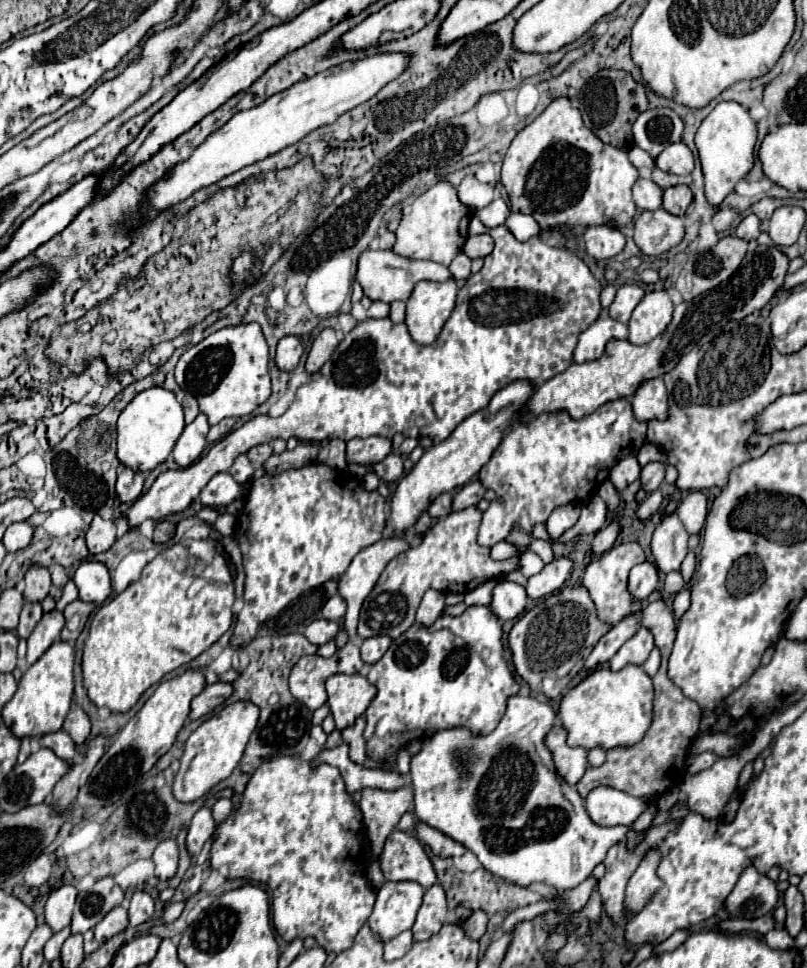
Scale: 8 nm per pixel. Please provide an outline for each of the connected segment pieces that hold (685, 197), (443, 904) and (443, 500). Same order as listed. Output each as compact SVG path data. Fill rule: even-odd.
M675 185L671 189L665 189L663 193L663 209L679 217L685 215L691 201L693 201L693 193L687 185Z
M433 885L425 891L423 897L423 905L417 913L417 921L413 925L413 939L415 941L425 941L431 935L435 935L443 923L447 921L449 913L447 913L447 901L445 901L445 893L441 885Z
M443 493L443 495L439 495L435 501L433 501L433 505L429 507L429 515L431 517L445 517L445 515L449 515L451 513L451 501L453 501L453 495L451 493Z

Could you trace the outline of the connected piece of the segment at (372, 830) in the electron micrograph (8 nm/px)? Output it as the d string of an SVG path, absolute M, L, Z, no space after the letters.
M411 785L401 787L397 791L381 791L369 787L361 789L359 809L363 813L367 845L373 855L381 853L387 835L395 829L395 825L407 811L411 799L413 799Z

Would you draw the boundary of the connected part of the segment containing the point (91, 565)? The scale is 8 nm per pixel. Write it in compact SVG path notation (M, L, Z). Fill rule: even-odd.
M83 561L73 575L73 581L79 589L81 601L91 601L95 605L101 605L111 595L109 571L99 561Z

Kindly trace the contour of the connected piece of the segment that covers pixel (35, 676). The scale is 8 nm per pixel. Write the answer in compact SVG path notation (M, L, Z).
M57 641L35 665L25 671L15 697L3 709L3 721L17 739L41 737L61 729L73 697L73 657L73 647L65 641Z

